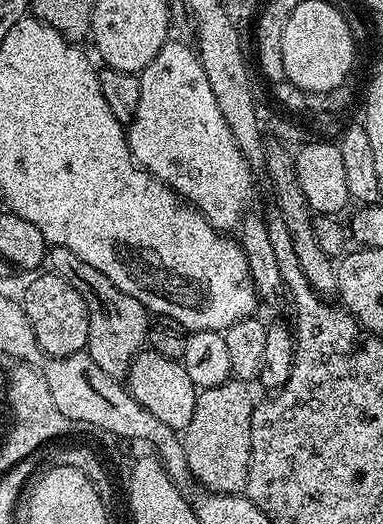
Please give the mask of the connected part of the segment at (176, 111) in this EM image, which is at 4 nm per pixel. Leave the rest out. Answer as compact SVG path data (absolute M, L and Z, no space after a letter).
M168 39L138 79L141 103L125 129L132 157L198 209L213 228L231 231L242 222L247 204L255 197L255 177L226 125L198 53L186 41Z

